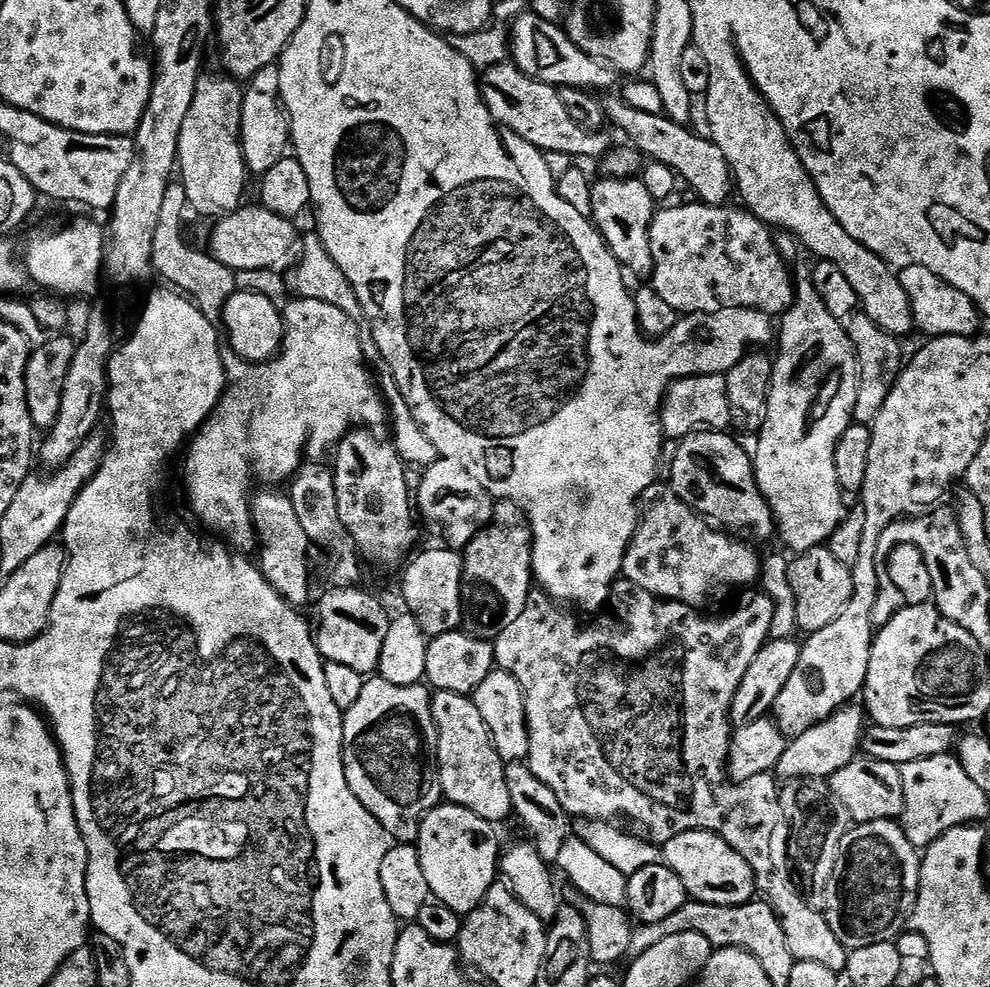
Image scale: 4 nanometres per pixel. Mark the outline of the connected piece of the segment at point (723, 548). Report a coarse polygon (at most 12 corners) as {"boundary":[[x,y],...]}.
{"boundary":[[667,483],[640,497],[623,579],[704,606],[761,577],[761,553]]}

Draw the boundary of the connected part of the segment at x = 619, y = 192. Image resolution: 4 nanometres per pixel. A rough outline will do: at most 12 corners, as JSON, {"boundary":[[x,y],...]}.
{"boundary":[[600,178],[591,221],[625,273],[652,275],[643,179]]}

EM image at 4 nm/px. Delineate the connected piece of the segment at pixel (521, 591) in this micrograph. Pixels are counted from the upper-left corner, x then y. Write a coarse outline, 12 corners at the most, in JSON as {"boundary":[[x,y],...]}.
{"boundary":[[513,500],[462,555],[463,627],[496,636],[534,591],[532,528]]}

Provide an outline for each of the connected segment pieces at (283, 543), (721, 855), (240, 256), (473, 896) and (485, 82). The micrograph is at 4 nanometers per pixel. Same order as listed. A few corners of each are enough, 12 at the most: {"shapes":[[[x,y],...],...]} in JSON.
{"shapes":[[[289,493],[251,497],[258,567],[293,608],[312,596],[308,540]],[[716,832],[663,843],[691,899],[736,907],[757,895],[750,864]],[[259,203],[219,217],[211,259],[234,273],[296,267],[302,232]],[[447,802],[421,819],[429,893],[461,914],[497,883],[502,847]],[[515,63],[482,72],[496,123],[543,153],[602,158],[607,131],[574,122]]]}

